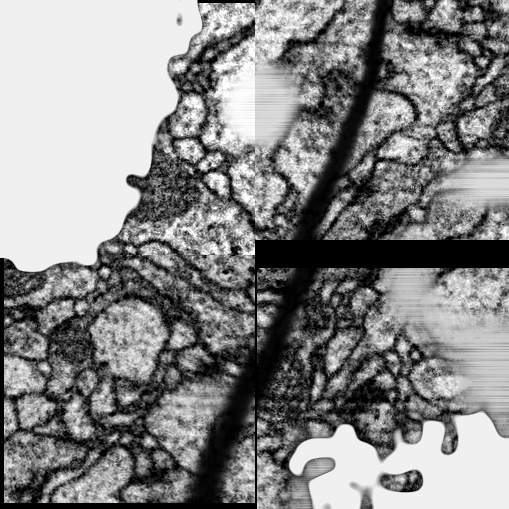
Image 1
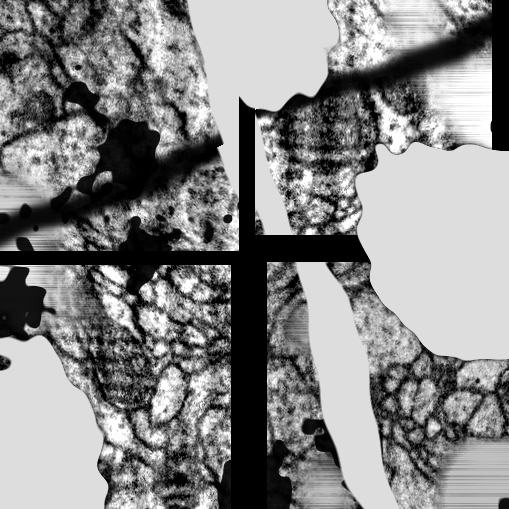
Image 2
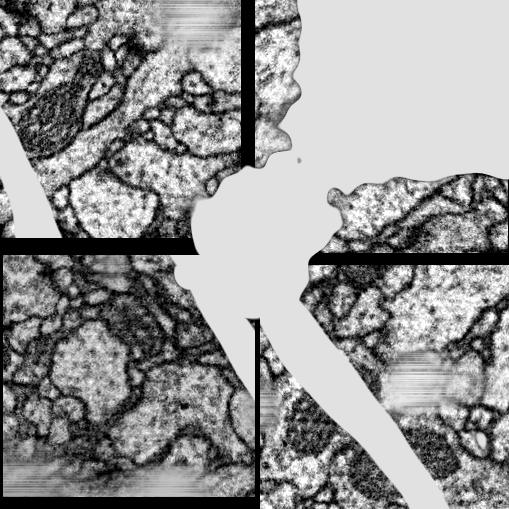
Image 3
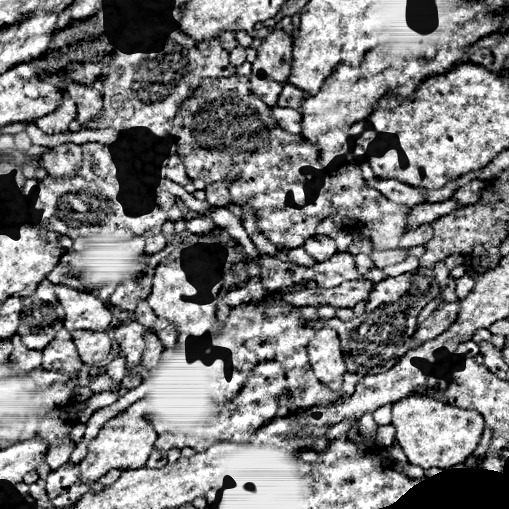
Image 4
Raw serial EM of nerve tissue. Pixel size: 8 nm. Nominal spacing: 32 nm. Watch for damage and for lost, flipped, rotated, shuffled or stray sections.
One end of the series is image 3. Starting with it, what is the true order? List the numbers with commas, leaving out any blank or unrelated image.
3, 4, 2, 1

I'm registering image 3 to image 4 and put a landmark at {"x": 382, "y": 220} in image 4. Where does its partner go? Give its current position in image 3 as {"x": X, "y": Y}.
{"x": 48, "y": 2}

